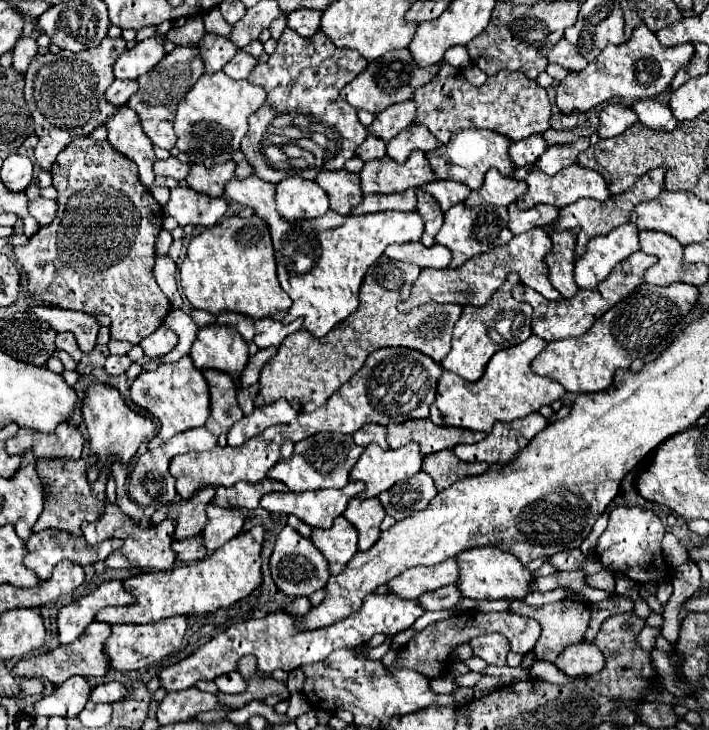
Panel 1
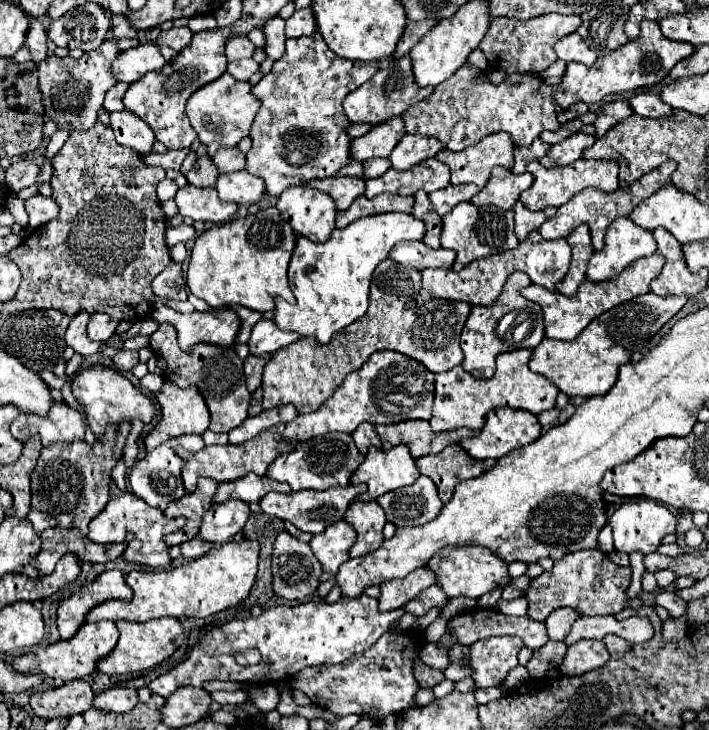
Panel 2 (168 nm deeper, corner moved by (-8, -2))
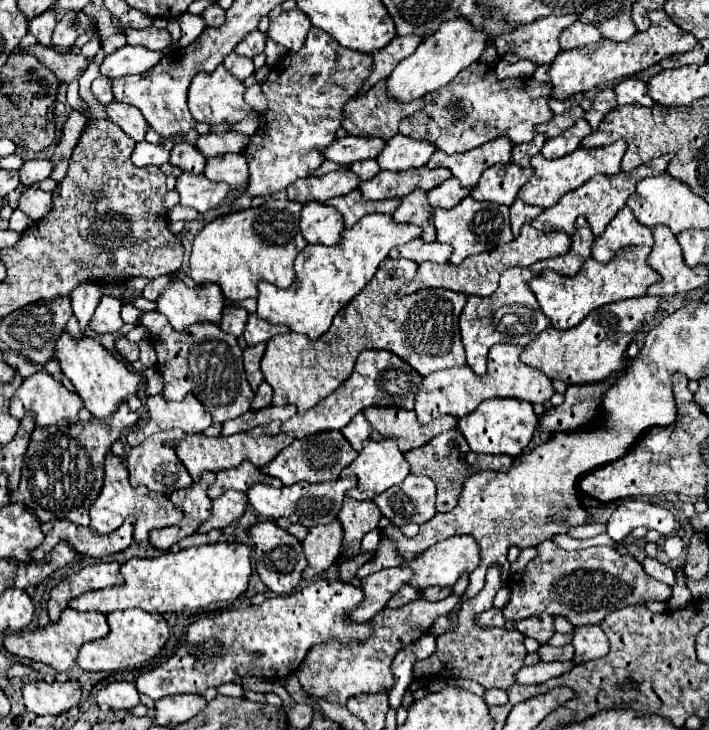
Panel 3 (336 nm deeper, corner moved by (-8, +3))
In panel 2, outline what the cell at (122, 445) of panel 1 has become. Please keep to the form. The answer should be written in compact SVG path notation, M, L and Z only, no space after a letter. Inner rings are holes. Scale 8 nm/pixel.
M91 365L87 369L81 369L71 379L73 395L83 405L83 411L87 415L87 425L95 435L105 433L107 425L117 425L123 421L141 419L145 425L149 425L155 417L155 405L147 395L143 395L125 375L117 373L115 369L107 369L103 365Z

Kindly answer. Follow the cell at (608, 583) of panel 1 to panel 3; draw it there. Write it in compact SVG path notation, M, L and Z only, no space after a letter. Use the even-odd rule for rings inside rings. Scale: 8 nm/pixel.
M547 540L537 546L537 552L539 556L507 582L511 588L511 600L503 608L507 620L521 620L547 612L565 616L573 626L601 624L613 610L653 600L667 602L671 598L671 586L647 576L643 566L631 554L619 554L609 546L567 552Z

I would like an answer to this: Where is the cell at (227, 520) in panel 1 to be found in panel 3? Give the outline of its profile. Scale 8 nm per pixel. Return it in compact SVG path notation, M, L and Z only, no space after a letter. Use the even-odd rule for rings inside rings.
M227 490L225 494L221 494L219 498L213 500L213 514L209 516L209 520L205 520L199 528L201 534L209 532L209 530L221 530L225 526L229 526L231 522L237 522L243 512L247 508L247 496L243 492L237 490Z

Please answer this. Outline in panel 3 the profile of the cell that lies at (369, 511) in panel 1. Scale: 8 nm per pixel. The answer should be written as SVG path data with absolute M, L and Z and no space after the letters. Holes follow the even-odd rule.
M345 496L343 500L343 508L337 516L337 520L343 524L343 532L345 532L345 538L343 538L343 548L341 548L341 556L347 556L347 554L357 554L359 552L359 544L361 544L361 538L375 530L377 524L379 524L379 518L381 518L381 510L379 506L373 502L373 500L353 500L349 496Z

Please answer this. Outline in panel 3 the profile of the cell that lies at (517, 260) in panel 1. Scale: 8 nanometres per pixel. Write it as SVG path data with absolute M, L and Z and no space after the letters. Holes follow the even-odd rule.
M525 224L521 228L521 234L513 242L497 246L497 248L483 252L483 254L477 254L477 256L469 256L459 266L455 266L451 262L445 262L445 264L421 262L421 266L417 270L417 278L413 282L413 288L445 288L445 290L461 292L467 296L473 296L473 294L475 296L491 296L499 286L499 276L503 270L507 270L511 266L531 266L539 260L565 256L569 252L569 246L571 246L569 234L565 234L565 232L539 232L531 224Z

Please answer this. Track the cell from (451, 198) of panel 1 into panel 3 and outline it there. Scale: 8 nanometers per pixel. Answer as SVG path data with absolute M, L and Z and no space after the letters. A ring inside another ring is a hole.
M449 178L443 184L439 184L437 188L429 190L429 204L433 208L453 208L457 206L465 196L469 194L469 190L465 190L457 178Z

